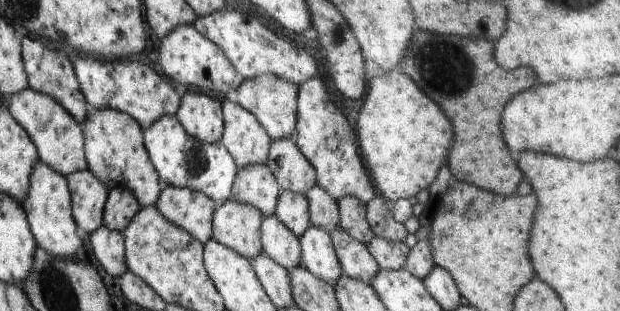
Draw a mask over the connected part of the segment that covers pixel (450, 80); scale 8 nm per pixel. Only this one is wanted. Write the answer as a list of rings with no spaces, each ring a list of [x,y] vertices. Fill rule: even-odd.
[[[419,30],[413,31],[411,43],[399,63],[398,71],[405,73],[431,101],[435,101],[443,115],[449,119],[453,129],[451,149],[447,153],[445,164],[451,171],[452,179],[463,183],[475,185],[480,189],[491,191],[500,195],[514,195],[517,193],[519,183],[523,181],[523,173],[509,155],[509,149],[503,141],[501,133],[501,113],[505,103],[521,91],[527,91],[531,85],[537,83],[535,73],[527,67],[519,67],[517,75],[513,71],[504,71],[494,59],[494,43],[477,37],[460,37],[452,34],[430,33]]]

